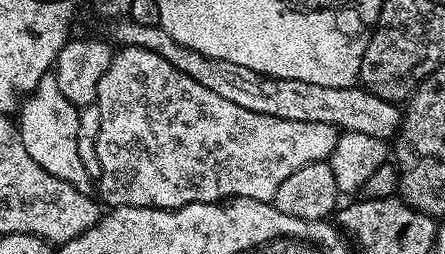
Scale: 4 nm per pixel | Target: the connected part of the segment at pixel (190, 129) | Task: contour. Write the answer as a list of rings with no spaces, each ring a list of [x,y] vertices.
[[[121,46],[113,53],[113,61],[99,78],[95,107],[99,114],[99,134],[97,135],[97,153],[99,154],[99,200],[102,205],[110,209],[115,208],[182,208],[188,204],[216,204],[228,201],[235,196],[251,198],[253,200],[272,201],[275,190],[279,190],[283,178],[295,174],[299,166],[309,164],[313,160],[328,161],[335,150],[335,142],[339,135],[338,129],[327,122],[287,122],[287,118],[271,118],[267,114],[255,114],[251,110],[243,110],[243,106],[235,106],[235,102],[227,102],[227,98],[219,98],[215,90],[207,90],[207,86],[199,86],[195,78],[187,78],[183,70],[175,70],[167,58],[159,58],[146,48],[128,48]]]

